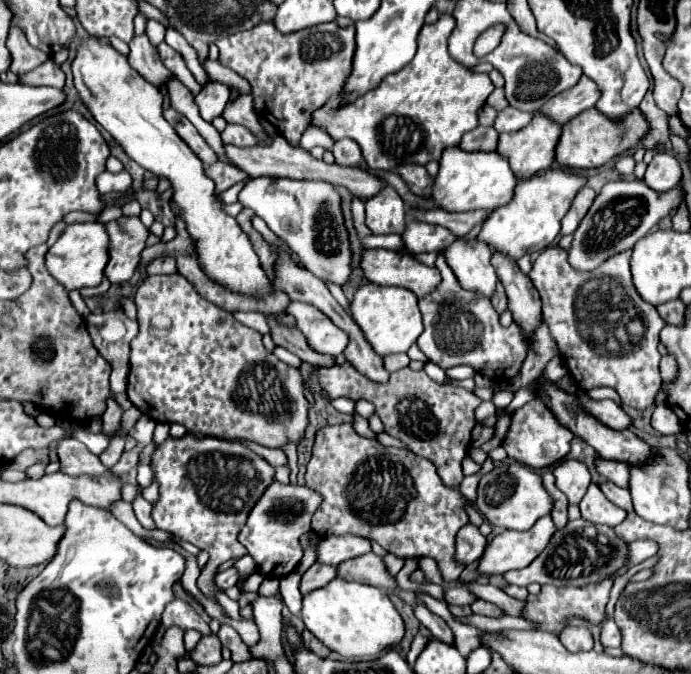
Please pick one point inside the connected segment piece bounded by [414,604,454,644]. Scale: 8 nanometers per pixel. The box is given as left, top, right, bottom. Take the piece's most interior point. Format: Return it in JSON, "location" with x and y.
{"location":[437,626]}

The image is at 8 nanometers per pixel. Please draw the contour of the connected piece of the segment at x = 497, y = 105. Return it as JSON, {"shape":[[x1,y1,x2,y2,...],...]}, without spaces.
{"shape":[[496,88,496,90,488,96,486,104,492,106,494,110,504,110,504,108,508,106,508,102,506,102,506,98,504,98,504,90,502,90,502,88]]}

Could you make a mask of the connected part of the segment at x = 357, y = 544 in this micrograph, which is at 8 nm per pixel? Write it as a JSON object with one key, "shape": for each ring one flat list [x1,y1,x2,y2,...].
{"shape":[[346,534,346,536,328,536,328,538,322,538,316,544,316,562,336,566,336,564,340,564,348,558,366,554,370,550,372,550,370,542,360,538,360,536,350,536,350,534]]}

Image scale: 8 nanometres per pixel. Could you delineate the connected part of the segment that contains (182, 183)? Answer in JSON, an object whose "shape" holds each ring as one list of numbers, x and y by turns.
{"shape":[[82,38,76,42,76,56,72,60,72,74,74,74,74,86,76,86,82,102,92,112,94,120,100,122,112,134,112,138,116,142,120,142,124,152,134,162,138,162,142,168,146,168,154,176,168,178,172,182,172,188,174,188,172,198,184,210,182,218,188,224,188,232,194,240,194,246,198,250,198,258,200,258,204,272,212,280,220,282,222,286,234,290,234,292,244,292,244,294,254,294,254,296,266,294,270,290,268,278,266,278,264,270,260,268,260,260,258,260,256,252,252,250,248,236,242,232,236,218,230,218,228,214,224,214,222,204,216,200,214,184,204,174,204,164,198,160,196,154,192,154,192,150,184,144,184,140,180,140,180,136,174,132,174,128,168,126,168,122,164,120,160,90,156,86,152,86,152,82,146,82,140,74,136,74,136,70,132,70,132,66,128,64,126,56,120,54,116,48,112,48,108,42,102,42,100,38]]}

